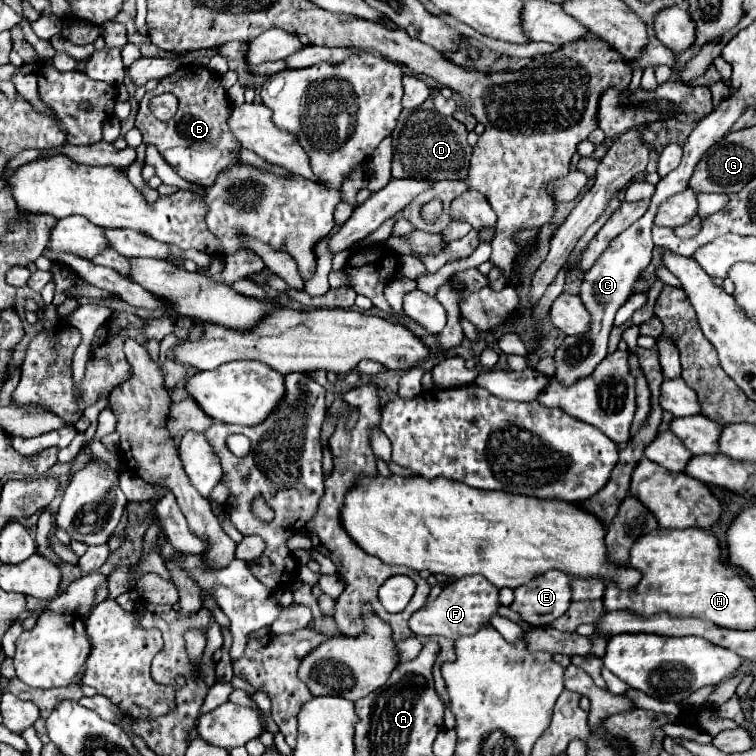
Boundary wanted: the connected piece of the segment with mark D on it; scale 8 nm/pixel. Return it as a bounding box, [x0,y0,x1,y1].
[393,94,471,180]

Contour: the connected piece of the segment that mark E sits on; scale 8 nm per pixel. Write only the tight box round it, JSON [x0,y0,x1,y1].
[511,570,571,626]

